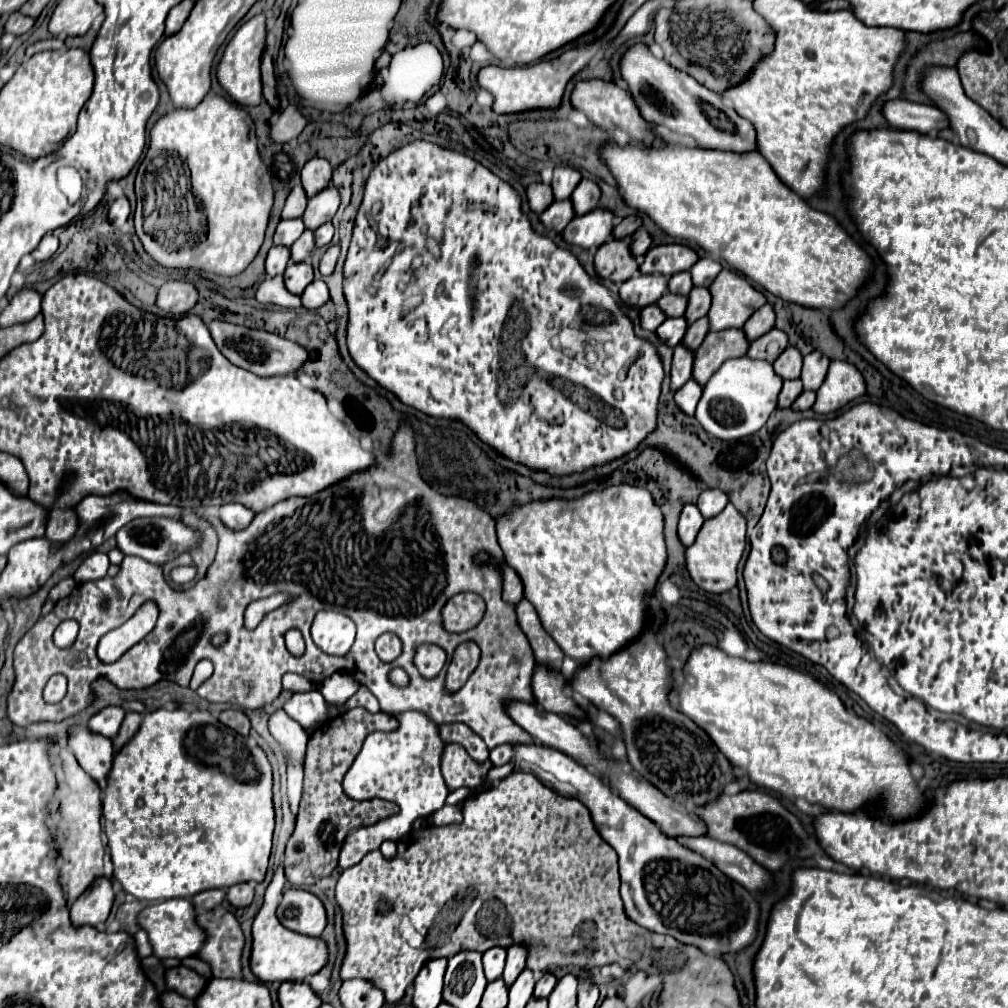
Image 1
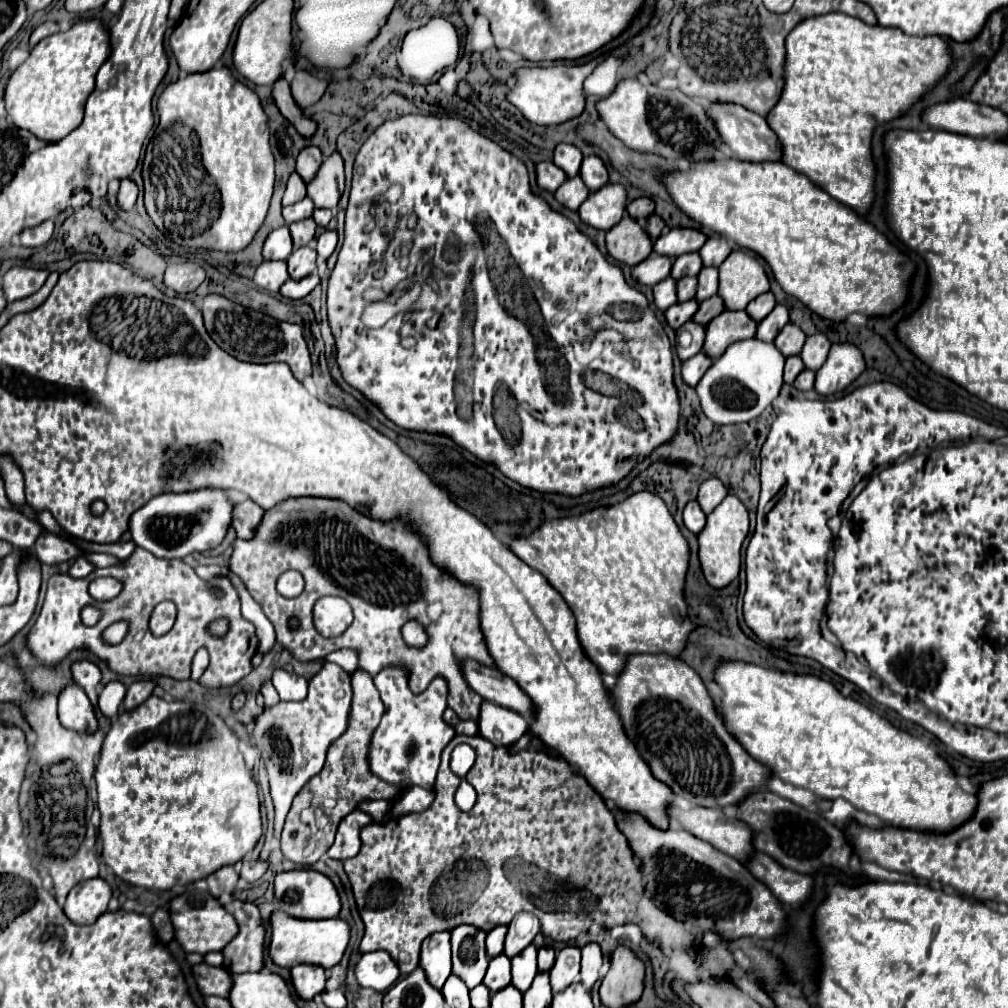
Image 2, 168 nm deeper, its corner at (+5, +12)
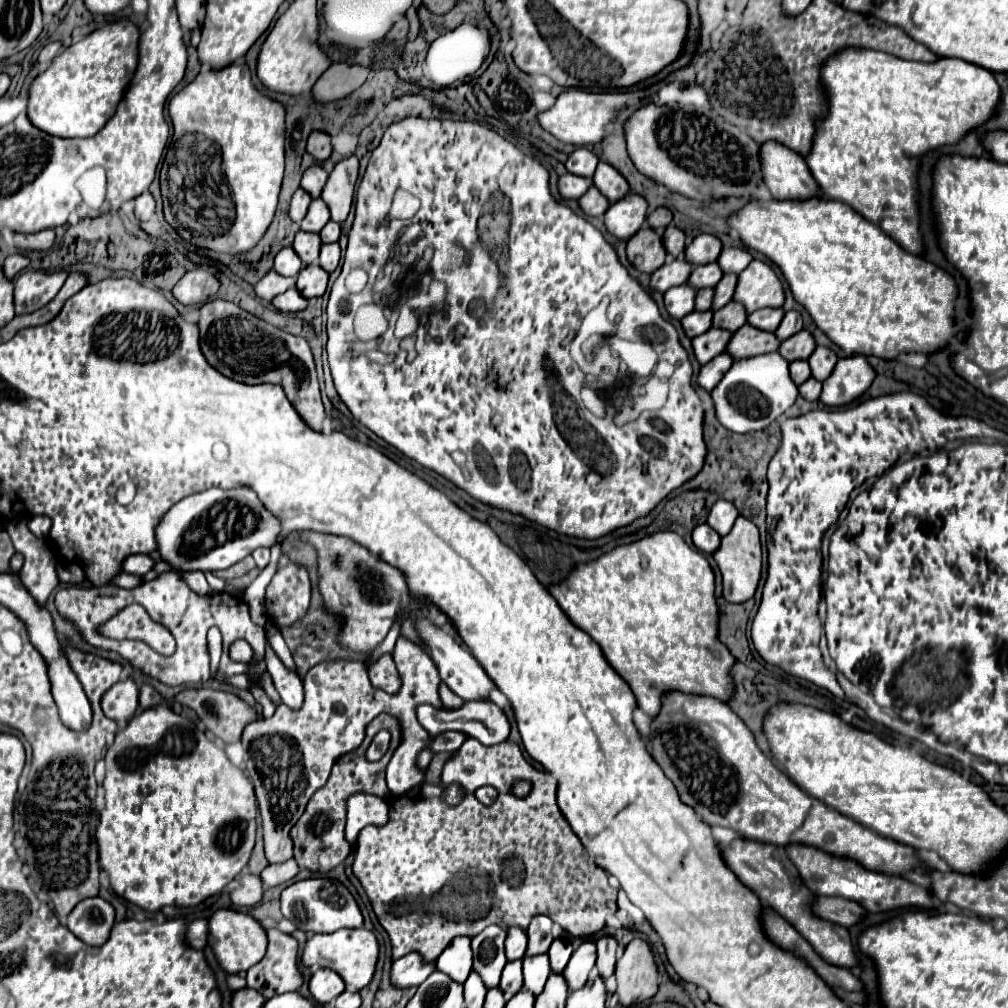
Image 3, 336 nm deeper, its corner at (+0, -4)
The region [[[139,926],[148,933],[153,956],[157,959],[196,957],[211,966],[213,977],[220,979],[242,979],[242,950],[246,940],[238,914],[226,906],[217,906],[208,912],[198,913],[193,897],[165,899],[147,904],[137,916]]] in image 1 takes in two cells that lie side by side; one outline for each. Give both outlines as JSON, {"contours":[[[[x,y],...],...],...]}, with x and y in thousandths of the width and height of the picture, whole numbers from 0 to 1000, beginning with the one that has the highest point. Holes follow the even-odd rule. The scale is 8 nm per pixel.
{"contours":[[[[191,890],[164,892],[146,897],[146,900],[136,909],[138,919],[147,926],[151,937],[152,948],[156,951],[194,949],[206,931],[206,926],[196,917],[196,908]]],[[[219,898],[206,903],[206,905],[197,906],[195,914],[206,926],[204,936],[196,945],[195,950],[209,958],[209,965],[213,970],[240,971],[240,942],[242,942],[244,933],[242,933],[242,925],[238,919],[239,914],[236,912],[236,907]]]]}

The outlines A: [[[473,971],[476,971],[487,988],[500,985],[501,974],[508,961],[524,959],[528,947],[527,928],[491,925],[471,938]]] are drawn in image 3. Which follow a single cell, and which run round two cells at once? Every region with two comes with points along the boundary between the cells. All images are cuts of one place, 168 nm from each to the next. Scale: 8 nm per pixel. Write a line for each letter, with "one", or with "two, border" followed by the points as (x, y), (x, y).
A: two, border (507, 927), (504, 950), (505, 957), (508, 960)

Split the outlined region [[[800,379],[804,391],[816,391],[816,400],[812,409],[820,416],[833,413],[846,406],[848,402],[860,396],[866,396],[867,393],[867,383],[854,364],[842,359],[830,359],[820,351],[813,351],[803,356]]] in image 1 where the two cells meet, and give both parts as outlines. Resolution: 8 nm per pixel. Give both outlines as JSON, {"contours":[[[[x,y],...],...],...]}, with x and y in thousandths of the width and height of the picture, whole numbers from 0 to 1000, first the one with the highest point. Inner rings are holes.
{"contours":[[[[807,348],[797,353],[794,376],[796,377],[798,388],[811,388],[815,383],[823,361],[824,356],[813,348]]],[[[824,356],[815,383],[810,388],[806,406],[813,413],[826,410],[853,393],[859,393],[860,380],[853,367],[844,359]]]]}

